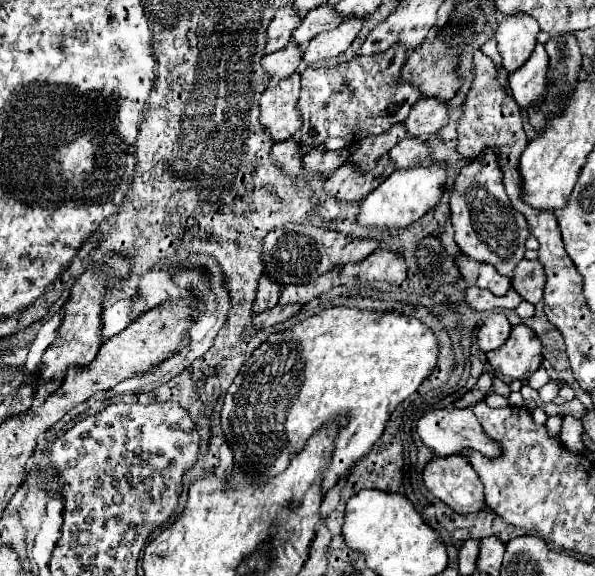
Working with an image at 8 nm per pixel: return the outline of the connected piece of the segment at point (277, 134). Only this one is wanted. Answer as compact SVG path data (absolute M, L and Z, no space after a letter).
M299 73L281 81L281 85L269 87L261 95L261 123L275 141L293 137L301 129L297 111L299 101Z

